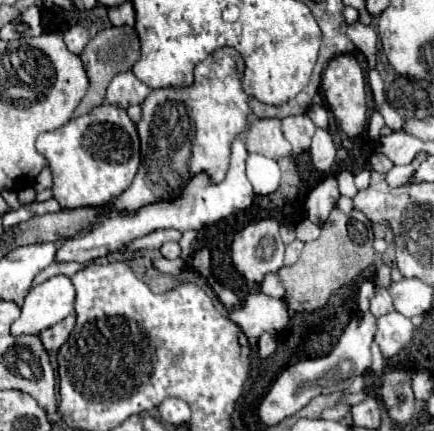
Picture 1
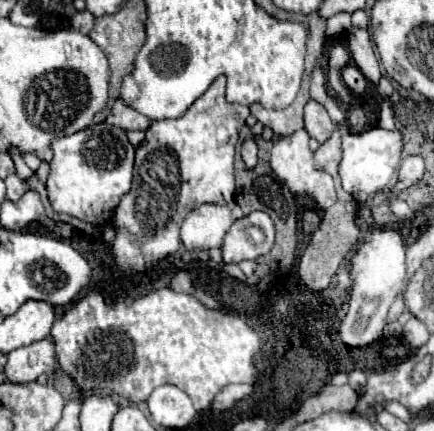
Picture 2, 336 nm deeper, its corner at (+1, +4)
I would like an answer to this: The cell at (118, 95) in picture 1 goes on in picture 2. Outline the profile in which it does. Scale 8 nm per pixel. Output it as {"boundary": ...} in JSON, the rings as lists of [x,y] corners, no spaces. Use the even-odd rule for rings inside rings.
{"boundary":[[[122,98],[116,100],[116,104],[112,106],[106,122],[112,124],[112,126],[120,126],[122,130],[146,130],[150,126],[148,116],[144,116],[144,114],[136,112],[134,108],[126,106]]]}

